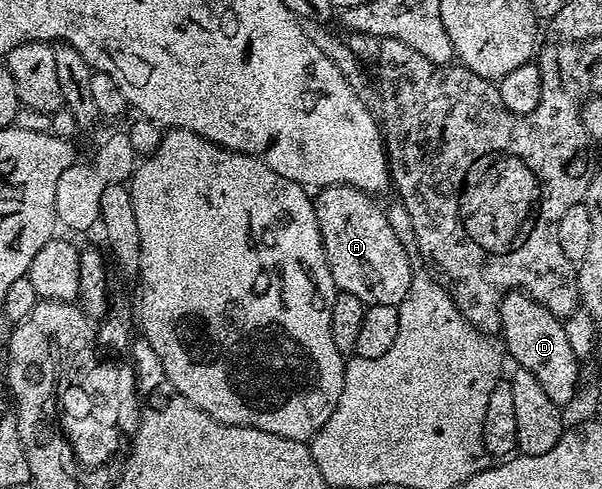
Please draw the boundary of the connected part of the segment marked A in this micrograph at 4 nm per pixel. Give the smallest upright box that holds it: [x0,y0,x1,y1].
[313,185,415,307]

